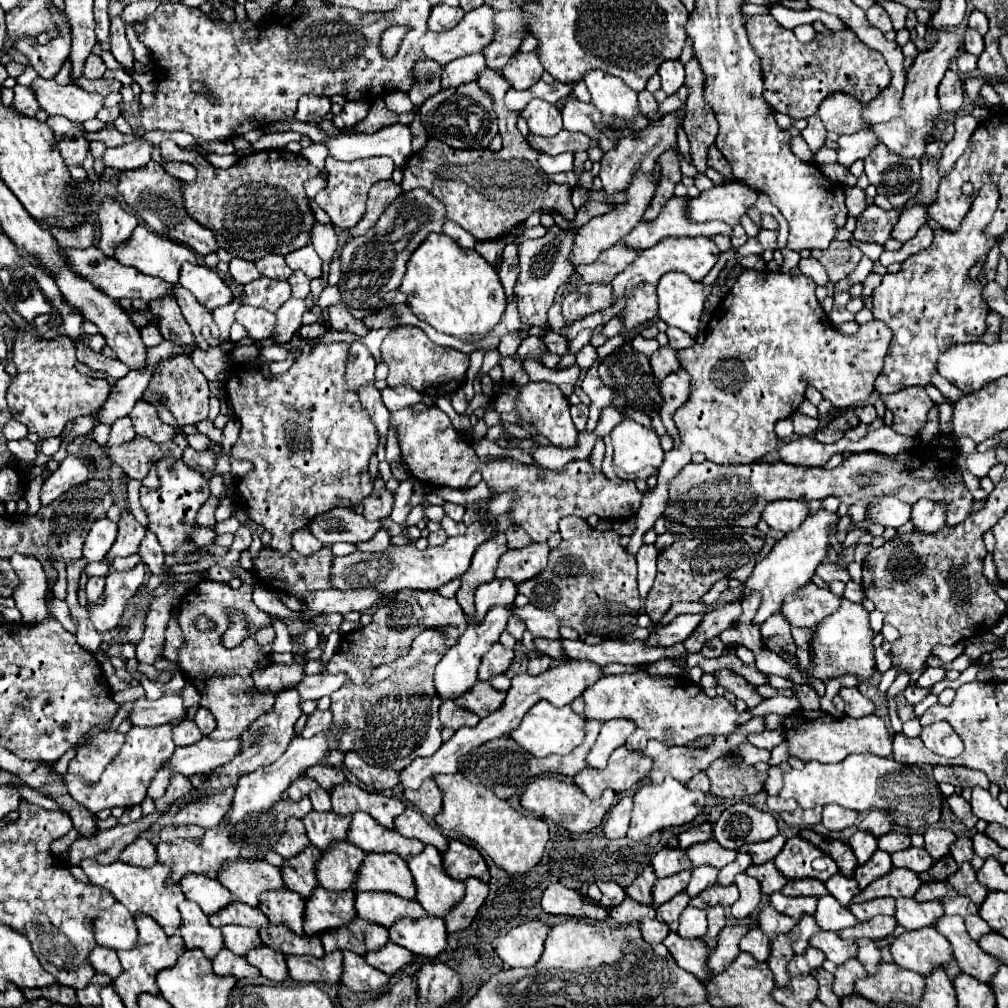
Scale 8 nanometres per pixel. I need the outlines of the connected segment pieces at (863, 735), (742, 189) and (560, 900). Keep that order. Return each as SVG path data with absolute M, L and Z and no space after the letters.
M798 709L790 715L782 715L780 719L784 727L784 741L788 745L788 755L804 763L812 759L820 763L840 763L846 755L852 755L852 753L872 753L878 757L892 755L894 737L888 733L886 723L873 714L862 719L852 719L852 717L836 719L824 711Z
M734 181L722 187L710 187L698 197L692 197L686 211L688 217L698 223L718 219L728 225L736 225L740 217L748 211L748 207L754 207L756 197L758 195L754 189L740 181Z
M560 883L550 885L542 897L542 909L550 915L570 915L570 917L588 917L604 921L608 917L606 909L598 909L598 905L586 905L580 893L568 889Z

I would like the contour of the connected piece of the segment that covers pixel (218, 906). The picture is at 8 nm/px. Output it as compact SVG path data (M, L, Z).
M186 875L180 885L182 885L184 895L196 905L200 905L200 909L206 915L218 913L236 901L236 897L226 887L222 887L220 881L210 879L210 877Z

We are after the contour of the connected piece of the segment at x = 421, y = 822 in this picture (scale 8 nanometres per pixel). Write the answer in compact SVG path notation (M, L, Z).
M410 807L402 815L398 815L396 829L404 837L418 839L424 845L434 845L440 853L444 853L448 849L448 839L442 835L442 831L436 829L422 813L418 813Z

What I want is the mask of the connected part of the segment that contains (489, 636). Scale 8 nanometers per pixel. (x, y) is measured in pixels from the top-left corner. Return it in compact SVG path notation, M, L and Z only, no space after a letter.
M498 605L498 607L490 609L480 623L474 621L474 623L468 625L468 629L466 629L464 635L462 635L462 641L458 641L458 645L454 645L454 649L450 649L450 651L444 655L444 659L436 665L434 683L436 683L436 689L438 689L440 697L442 697L442 701L444 701L446 697L450 697L450 699L462 697L462 693L466 693L466 691L478 681L476 669L478 669L478 665L480 665L480 659L482 659L482 655L498 641L500 633L506 629L508 617L510 617L510 605L508 605L508 607L506 607L506 605Z

